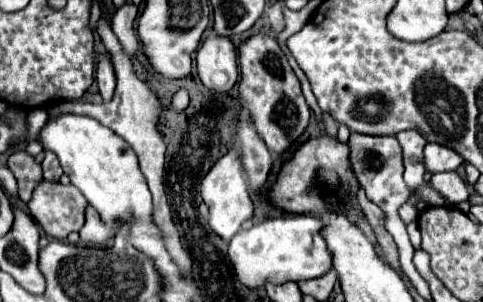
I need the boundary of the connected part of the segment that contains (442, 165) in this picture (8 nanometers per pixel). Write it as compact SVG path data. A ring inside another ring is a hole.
M428 143L424 155L426 155L426 169L430 173L456 171L464 163L462 155L454 153L454 149L446 149L444 145L436 145L436 143Z

